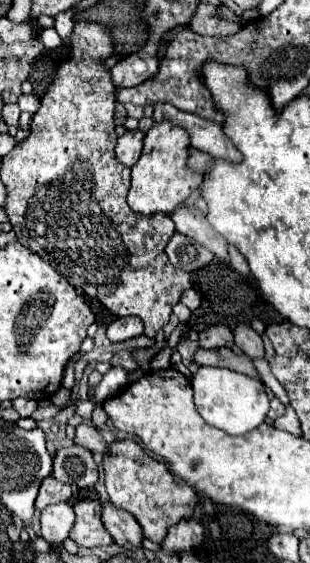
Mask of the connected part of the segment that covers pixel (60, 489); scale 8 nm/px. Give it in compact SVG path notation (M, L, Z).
M49 476L41 482L41 488L39 488L39 494L37 494L37 500L35 500L35 508L43 510L49 504L67 502L71 498L71 494L73 494L73 490L71 490L69 484L61 484L53 476Z

